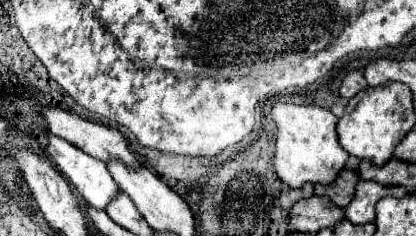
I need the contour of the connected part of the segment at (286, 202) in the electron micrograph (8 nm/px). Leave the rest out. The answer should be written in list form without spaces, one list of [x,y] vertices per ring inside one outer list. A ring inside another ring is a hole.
[[[305,184],[303,188],[297,188],[297,190],[293,190],[289,186],[283,186],[281,196],[279,196],[279,204],[281,204],[283,212],[287,214],[287,212],[291,212],[295,202],[299,202],[303,198],[311,198],[311,196],[313,196],[313,186],[311,184]]]

